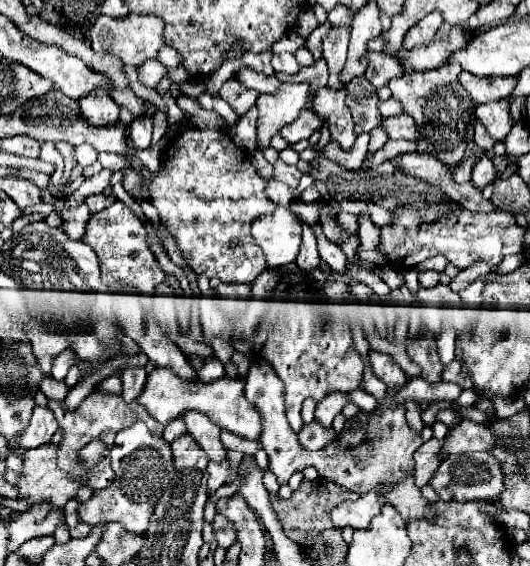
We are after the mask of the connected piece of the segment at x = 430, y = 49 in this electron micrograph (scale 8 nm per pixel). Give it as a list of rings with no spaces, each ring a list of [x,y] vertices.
[[[443,22],[443,28],[437,34],[437,40],[427,46],[415,46],[413,50],[407,50],[405,56],[399,56],[401,68],[416,71],[435,69],[445,63],[447,57],[464,48],[468,38],[464,35],[464,27]]]

